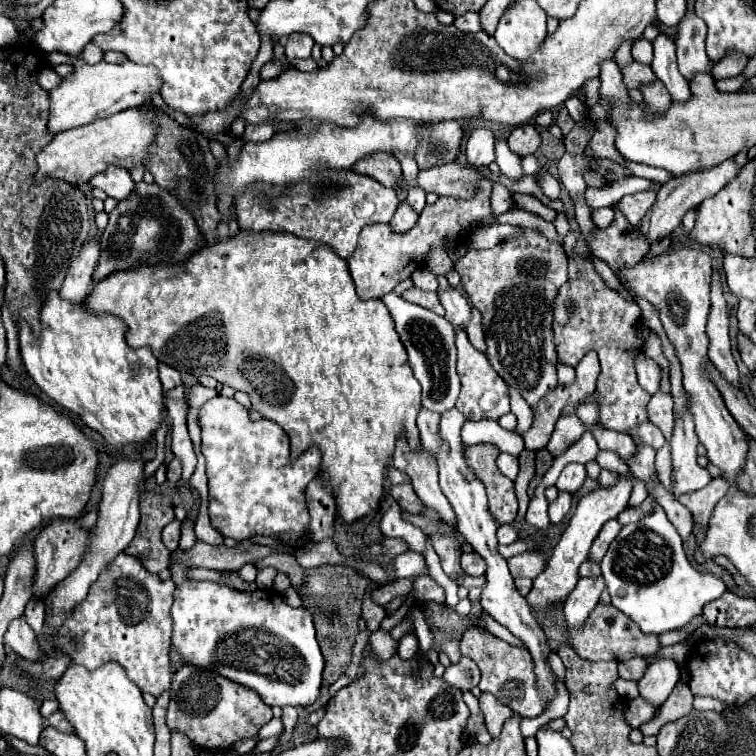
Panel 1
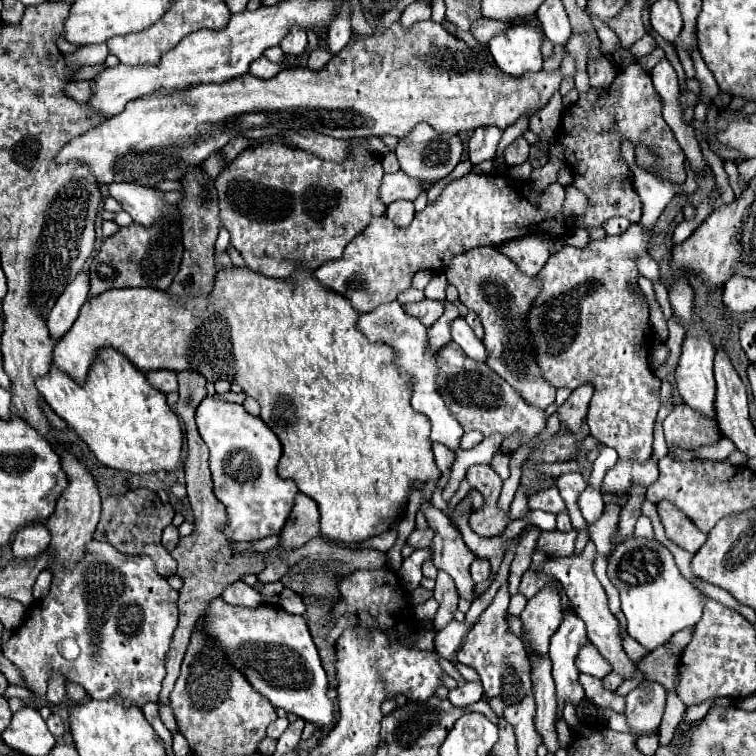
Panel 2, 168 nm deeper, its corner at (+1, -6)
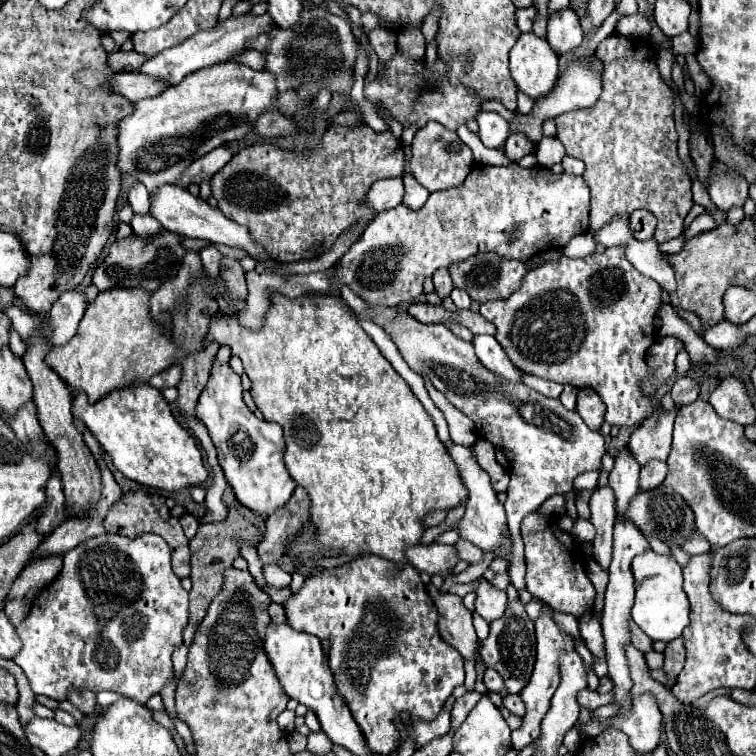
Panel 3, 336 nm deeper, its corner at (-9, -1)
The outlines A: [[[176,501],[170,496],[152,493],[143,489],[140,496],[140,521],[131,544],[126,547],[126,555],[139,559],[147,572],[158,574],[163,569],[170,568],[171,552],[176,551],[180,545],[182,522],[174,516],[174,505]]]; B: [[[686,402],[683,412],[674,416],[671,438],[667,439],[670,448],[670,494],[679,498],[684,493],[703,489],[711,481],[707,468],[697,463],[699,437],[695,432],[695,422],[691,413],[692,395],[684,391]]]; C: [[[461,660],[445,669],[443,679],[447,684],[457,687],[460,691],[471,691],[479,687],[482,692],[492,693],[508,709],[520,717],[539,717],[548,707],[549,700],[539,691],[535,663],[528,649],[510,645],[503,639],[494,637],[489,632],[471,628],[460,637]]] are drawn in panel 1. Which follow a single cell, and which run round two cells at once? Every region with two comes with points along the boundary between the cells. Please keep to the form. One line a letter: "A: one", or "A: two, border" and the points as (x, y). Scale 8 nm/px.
A: two, border (175, 519), (171, 520), (161, 531), (162, 544), (170, 552)
B: one
C: two, border (462, 656), (468, 656), (478, 666), (478, 686)

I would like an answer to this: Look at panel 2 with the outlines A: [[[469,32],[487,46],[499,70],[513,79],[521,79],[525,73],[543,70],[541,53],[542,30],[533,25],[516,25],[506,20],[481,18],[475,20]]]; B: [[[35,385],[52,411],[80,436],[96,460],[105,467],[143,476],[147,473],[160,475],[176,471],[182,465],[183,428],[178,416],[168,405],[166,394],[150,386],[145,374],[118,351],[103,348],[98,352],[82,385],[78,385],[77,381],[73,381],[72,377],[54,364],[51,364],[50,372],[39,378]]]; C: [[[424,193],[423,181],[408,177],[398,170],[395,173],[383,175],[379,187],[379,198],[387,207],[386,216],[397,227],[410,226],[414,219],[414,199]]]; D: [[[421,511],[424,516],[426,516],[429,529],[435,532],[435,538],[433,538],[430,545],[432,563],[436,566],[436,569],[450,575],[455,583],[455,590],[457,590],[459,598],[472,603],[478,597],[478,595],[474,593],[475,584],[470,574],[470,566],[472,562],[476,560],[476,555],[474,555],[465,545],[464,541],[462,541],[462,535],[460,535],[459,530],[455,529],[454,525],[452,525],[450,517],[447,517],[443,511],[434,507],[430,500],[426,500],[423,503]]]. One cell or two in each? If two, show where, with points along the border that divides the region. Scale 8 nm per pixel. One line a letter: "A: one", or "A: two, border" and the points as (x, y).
A: two, border (512, 23), (505, 31), (496, 34), (487, 45)
B: one
C: two, border (413, 201), (401, 198), (394, 200), (387, 207)
D: one

